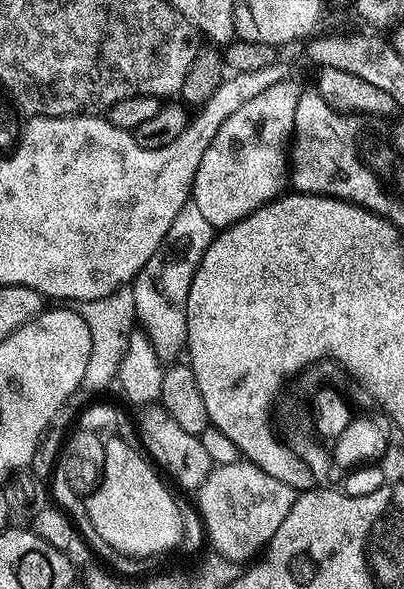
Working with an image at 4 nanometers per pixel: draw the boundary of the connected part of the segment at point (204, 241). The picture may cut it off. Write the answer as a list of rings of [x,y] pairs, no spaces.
[[[192,200],[185,202],[175,216],[167,234],[151,254],[145,266],[131,282],[134,294],[135,316],[145,336],[151,341],[154,352],[161,361],[176,359],[188,343],[186,326],[187,294],[190,293],[191,279],[202,262],[207,246],[213,240],[215,230],[200,213],[199,206]]]

